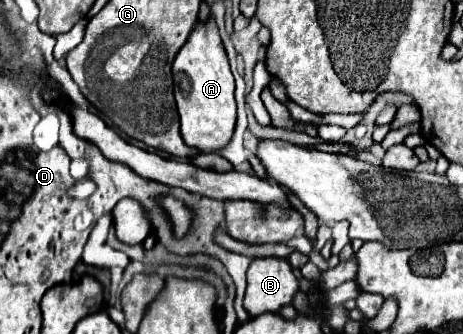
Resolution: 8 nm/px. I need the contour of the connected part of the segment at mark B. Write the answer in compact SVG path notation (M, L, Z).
M254 257L248 271L248 289L244 297L244 307L252 317L258 317L266 311L278 313L282 305L292 303L294 293L298 291L298 279L292 273L292 265L282 257Z

